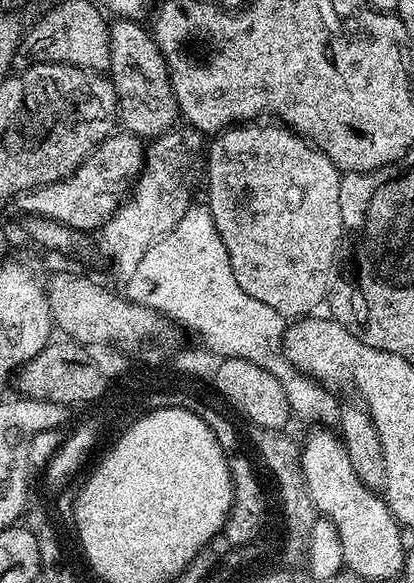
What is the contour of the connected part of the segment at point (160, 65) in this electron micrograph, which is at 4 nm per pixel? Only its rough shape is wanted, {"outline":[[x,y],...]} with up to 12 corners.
{"outline":[[134,20],[110,24],[118,120],[134,136],[179,123],[170,71]]}

